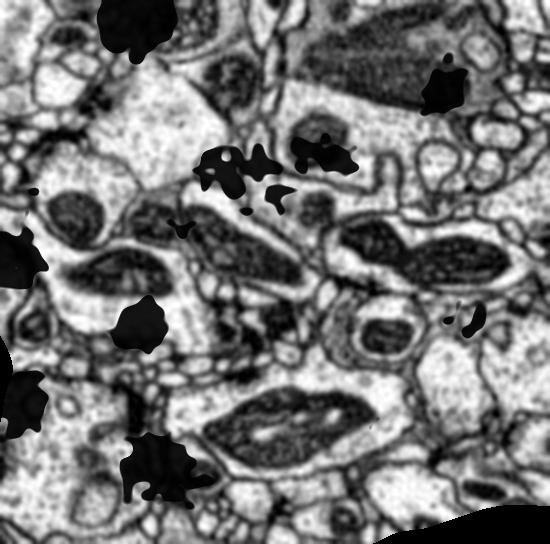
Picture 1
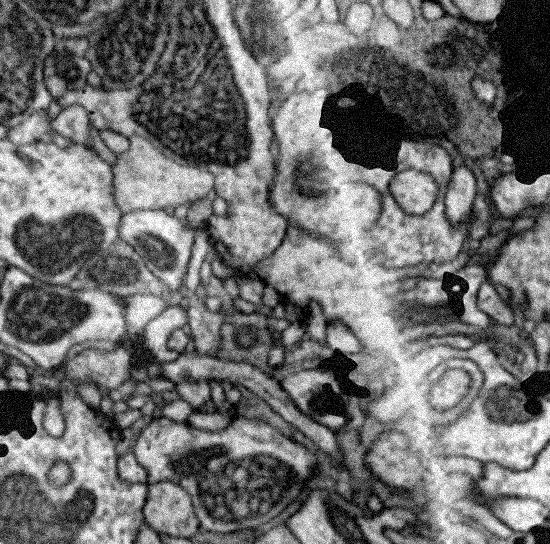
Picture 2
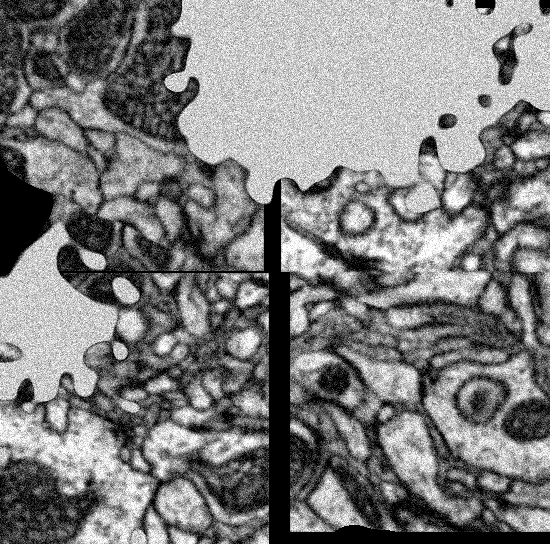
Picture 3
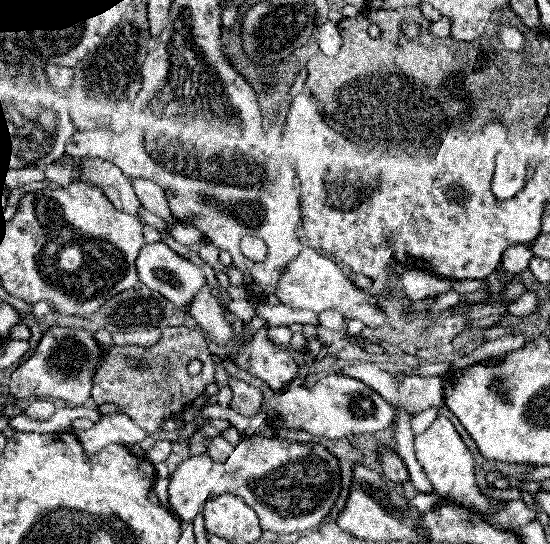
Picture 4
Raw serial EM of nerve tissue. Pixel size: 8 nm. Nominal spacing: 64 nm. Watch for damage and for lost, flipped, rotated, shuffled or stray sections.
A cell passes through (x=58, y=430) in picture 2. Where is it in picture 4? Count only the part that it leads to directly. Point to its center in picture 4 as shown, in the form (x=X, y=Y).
(x=115, y=428)

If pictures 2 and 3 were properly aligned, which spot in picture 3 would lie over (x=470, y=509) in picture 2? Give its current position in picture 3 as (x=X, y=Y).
(x=493, y=520)

